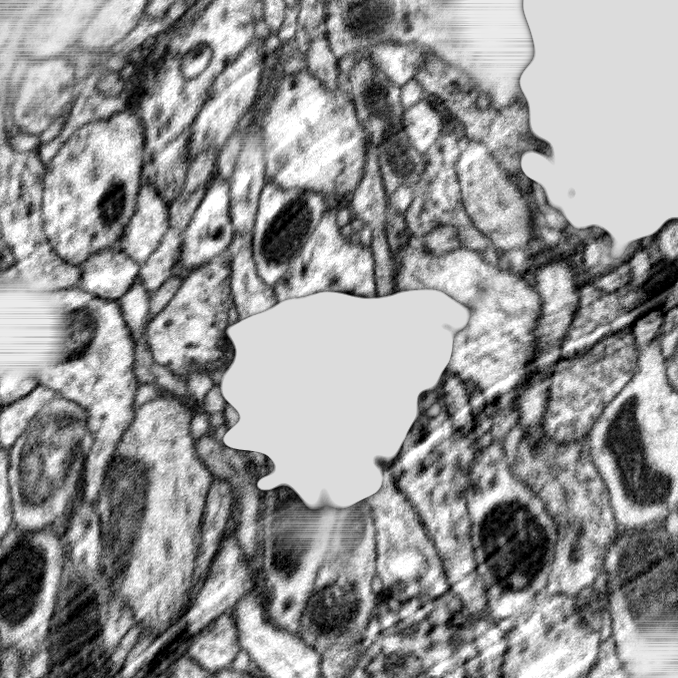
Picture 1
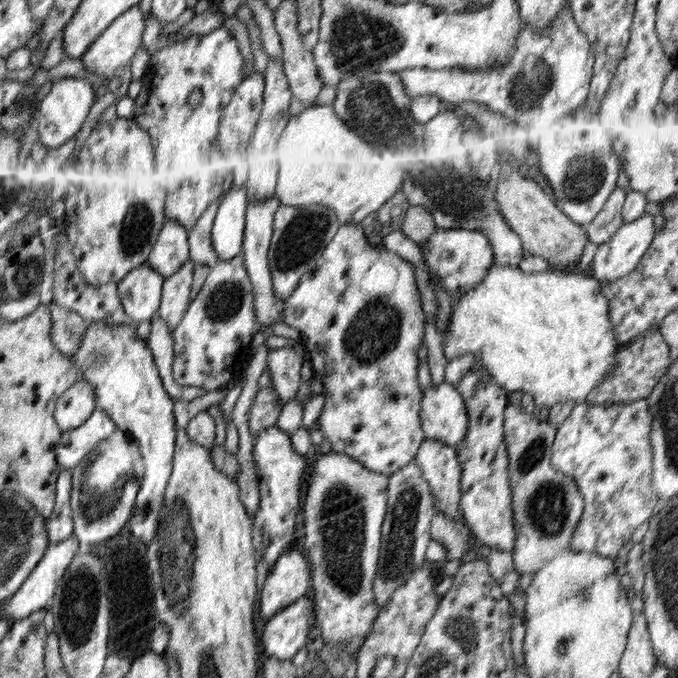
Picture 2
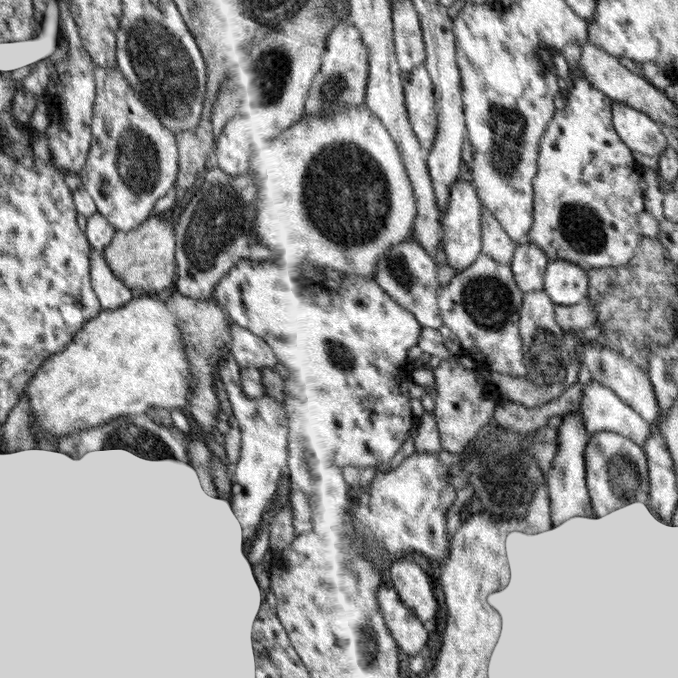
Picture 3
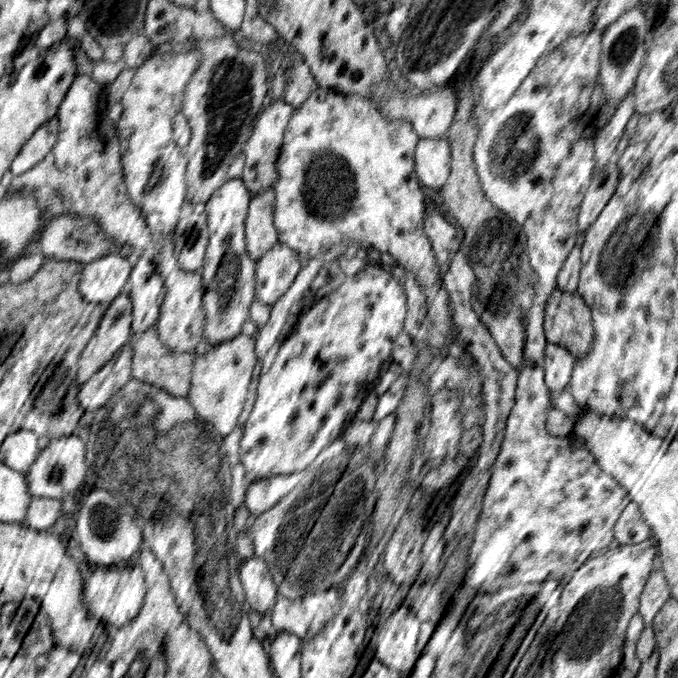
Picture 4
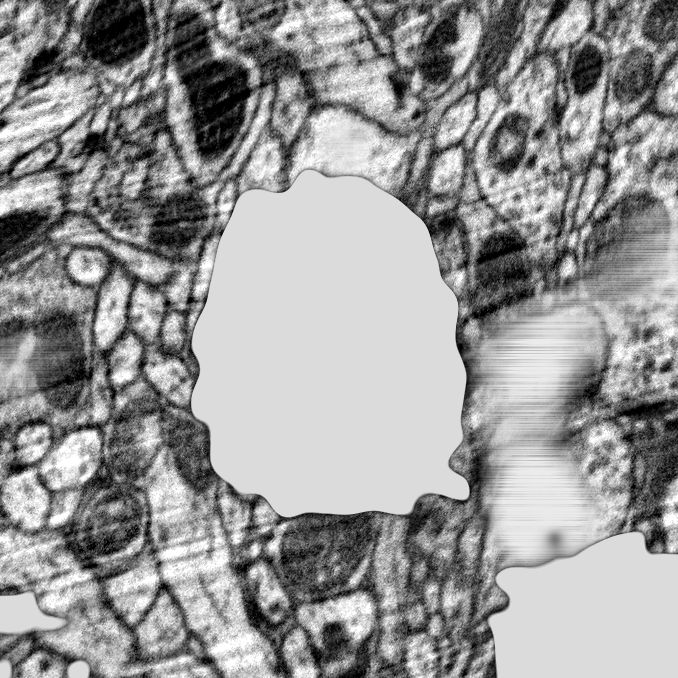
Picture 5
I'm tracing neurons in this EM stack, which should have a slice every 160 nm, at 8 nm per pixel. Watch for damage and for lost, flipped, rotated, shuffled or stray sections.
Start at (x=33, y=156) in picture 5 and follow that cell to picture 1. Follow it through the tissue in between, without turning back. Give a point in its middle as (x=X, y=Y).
(x=39, y=99)

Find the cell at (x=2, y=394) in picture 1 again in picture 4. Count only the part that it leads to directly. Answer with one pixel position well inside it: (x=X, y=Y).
(x=113, y=335)

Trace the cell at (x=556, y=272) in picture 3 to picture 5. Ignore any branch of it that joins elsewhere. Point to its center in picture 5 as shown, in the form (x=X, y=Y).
(x=88, y=265)

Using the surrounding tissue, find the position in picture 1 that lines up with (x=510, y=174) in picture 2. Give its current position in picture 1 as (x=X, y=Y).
(x=478, y=170)

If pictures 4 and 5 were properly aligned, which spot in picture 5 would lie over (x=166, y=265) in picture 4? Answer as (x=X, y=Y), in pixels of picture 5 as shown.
(x=155, y=277)

